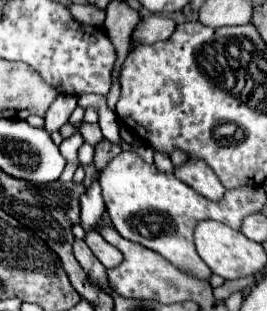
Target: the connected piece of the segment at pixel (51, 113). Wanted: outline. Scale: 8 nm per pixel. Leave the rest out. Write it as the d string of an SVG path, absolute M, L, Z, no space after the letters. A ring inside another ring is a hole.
M59 94L57 100L49 106L47 114L45 114L45 130L47 132L55 132L59 130L63 124L67 124L71 112L75 110L77 106L77 98L73 96L63 96Z

